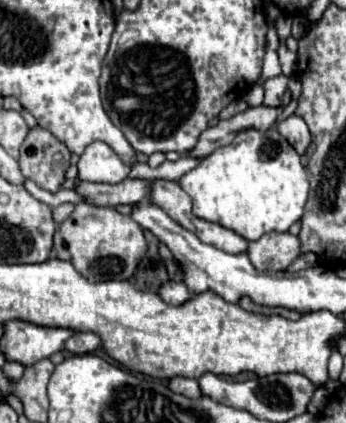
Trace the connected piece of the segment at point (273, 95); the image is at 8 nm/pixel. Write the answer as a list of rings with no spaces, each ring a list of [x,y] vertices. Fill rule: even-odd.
[[[278,75],[278,77],[272,77],[264,83],[264,105],[270,105],[270,107],[276,107],[280,105],[282,101],[282,95],[288,87],[288,77],[286,75]]]

